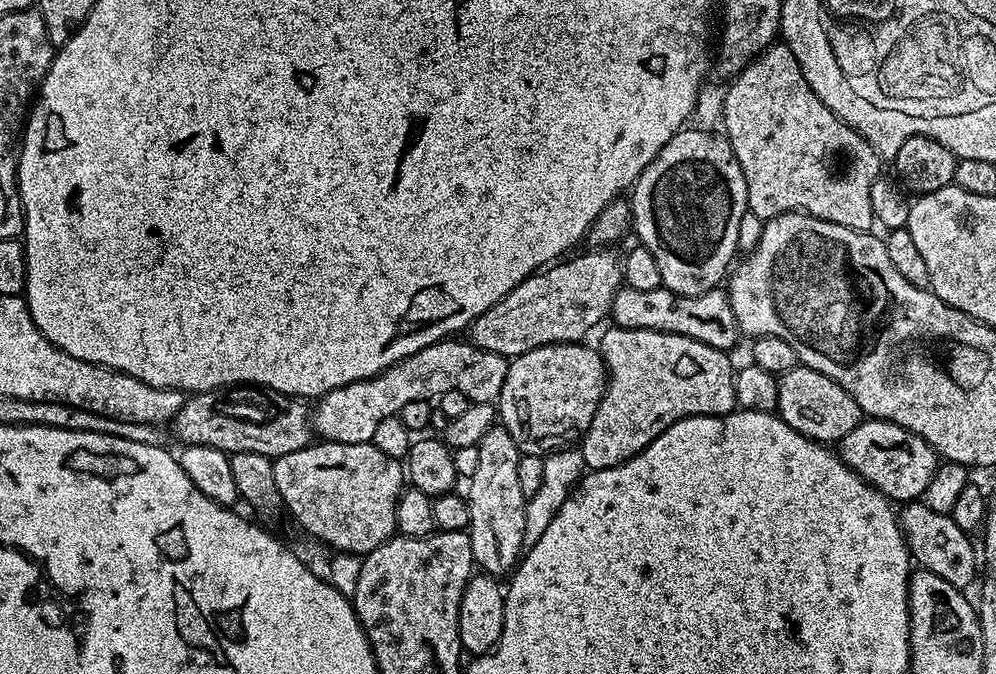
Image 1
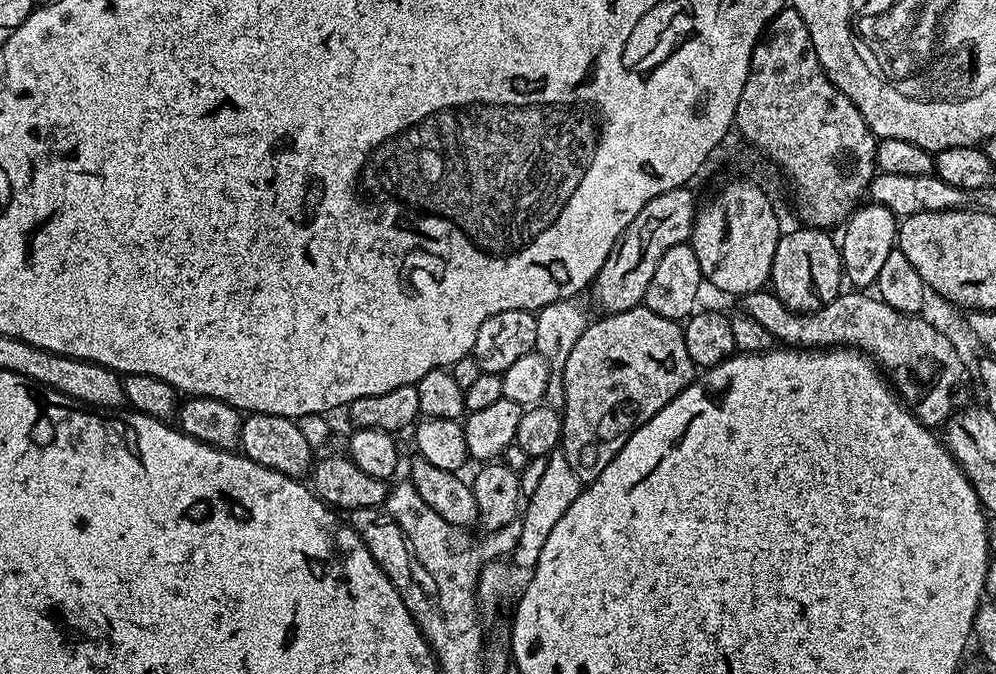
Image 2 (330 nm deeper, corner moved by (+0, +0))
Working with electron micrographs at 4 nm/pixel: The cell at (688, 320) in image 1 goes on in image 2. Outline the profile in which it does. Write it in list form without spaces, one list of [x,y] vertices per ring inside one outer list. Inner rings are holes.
[[[761,290],[759,292],[751,292],[750,295],[743,297],[742,304],[744,304],[743,311],[750,318],[754,318],[754,322],[762,322],[762,326],[766,330],[770,330],[773,341],[779,342],[781,345],[790,348],[807,348],[809,350],[823,350],[826,348],[839,348],[847,346],[855,348],[869,356],[876,361],[877,365],[882,369],[885,377],[890,381],[893,389],[898,393],[901,400],[908,405],[909,410],[919,418],[920,423],[933,430],[939,429],[946,423],[955,412],[959,412],[961,408],[969,407],[970,400],[968,400],[968,368],[964,365],[964,360],[960,357],[960,352],[955,348],[953,337],[940,333],[931,325],[930,319],[925,318],[920,314],[905,314],[894,310],[890,306],[886,306],[886,302],[881,300],[879,295],[871,294],[864,290],[844,290],[839,296],[834,298],[834,302],[830,302],[826,307],[818,309],[816,312],[795,312],[784,305],[782,301],[776,296],[775,292],[771,290]]]

